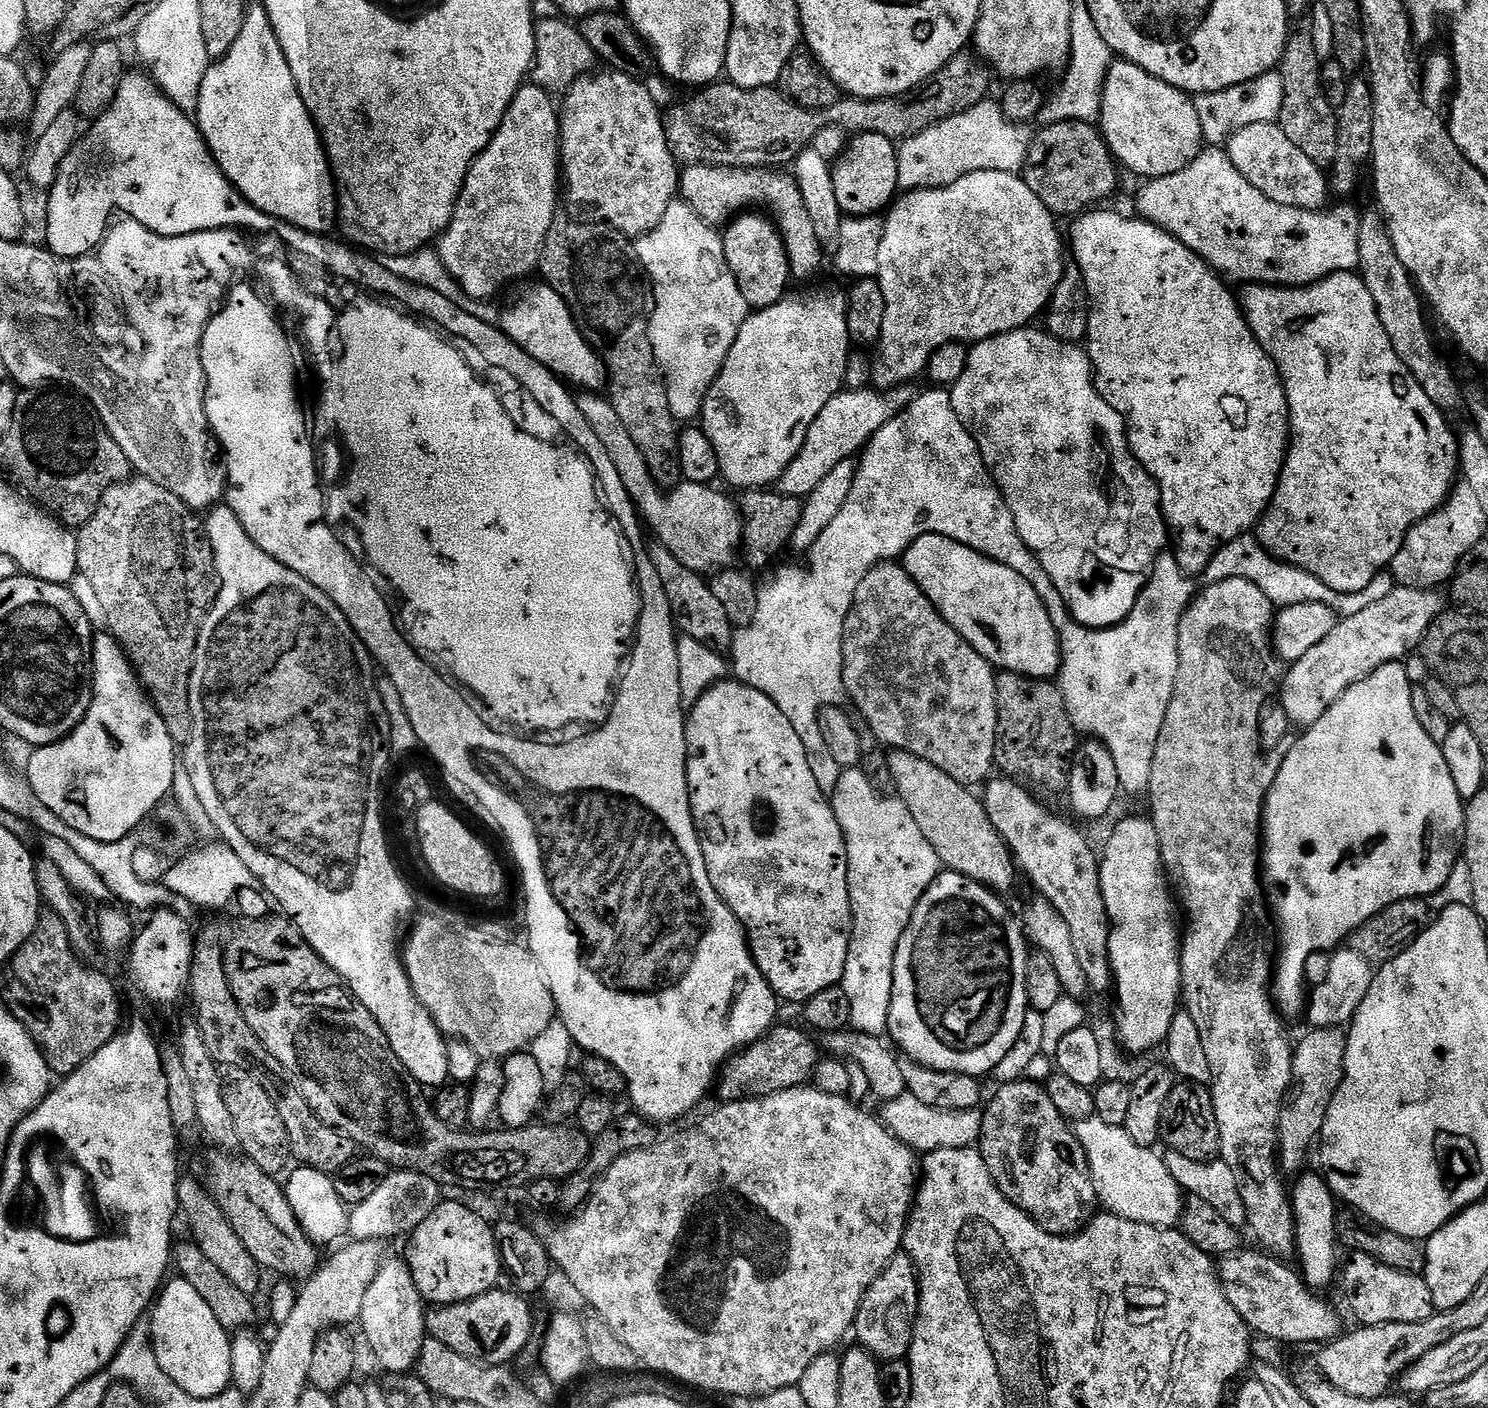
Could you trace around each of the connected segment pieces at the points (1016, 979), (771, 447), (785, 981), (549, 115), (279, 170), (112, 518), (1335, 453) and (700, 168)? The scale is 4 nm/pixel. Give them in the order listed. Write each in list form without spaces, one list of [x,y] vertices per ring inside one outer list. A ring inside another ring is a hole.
[[[944,870],[912,911],[894,958],[894,990],[887,1030],[891,1043],[905,1057],[908,1055],[909,1061],[939,1072],[984,1078],[994,1072],[1017,1041],[1029,1010],[1026,962],[1030,944],[1021,921],[1017,917],[1015,920],[1000,900],[1003,899],[997,893],[977,880]]]
[[[816,288],[813,292],[794,292],[785,294],[774,306],[753,311],[744,319],[738,330],[738,338],[734,338],[734,346],[730,346],[730,354],[704,399],[702,427],[706,438],[710,438],[710,446],[714,446],[714,454],[718,454],[720,476],[728,479],[734,487],[740,488],[739,490],[764,490],[775,485],[786,470],[786,466],[798,454],[798,450],[802,450],[806,442],[808,427],[812,425],[814,418],[818,418],[818,414],[822,414],[822,406],[826,406],[826,402],[830,402],[830,398],[834,398],[836,393],[845,387],[843,375],[846,374],[847,358],[850,353],[848,327],[846,326],[847,295],[836,288]]]
[[[725,678],[712,687],[708,687],[697,700],[697,704],[690,709],[686,716],[684,726],[686,742],[688,743],[688,797],[692,807],[692,817],[696,823],[696,833],[700,835],[702,854],[706,858],[706,866],[710,874],[710,882],[714,882],[714,890],[724,899],[724,904],[730,906],[730,910],[738,918],[738,922],[744,927],[744,934],[748,938],[748,946],[752,949],[752,957],[758,962],[764,960],[788,960],[788,968],[796,972],[803,966],[804,952],[812,956],[817,952],[824,956],[828,963],[828,976],[768,976],[768,984],[781,1001],[797,1000],[803,1002],[814,998],[818,990],[837,987],[844,979],[846,970],[846,958],[848,957],[848,937],[852,934],[852,903],[850,902],[850,890],[848,889],[847,870],[847,844],[844,841],[842,827],[839,826],[832,809],[832,801],[818,786],[817,779],[810,772],[808,751],[802,746],[802,738],[794,731],[794,726],[782,710],[778,710],[776,703],[762,690],[752,688],[748,684],[741,684],[735,678]]]
[[[531,82],[525,83],[518,92],[514,94],[514,98],[510,102],[510,106],[506,110],[506,114],[502,118],[498,130],[492,136],[492,140],[486,146],[486,150],[482,150],[482,154],[478,154],[478,158],[472,163],[472,169],[466,174],[464,185],[460,191],[460,197],[454,206],[452,220],[438,237],[438,251],[442,262],[446,266],[446,270],[450,270],[450,274],[460,283],[462,290],[466,290],[468,294],[479,300],[491,301],[493,299],[492,295],[494,295],[503,284],[509,283],[508,285],[511,285],[521,278],[531,277],[533,273],[537,271],[544,239],[550,230],[552,221],[557,219],[556,192],[558,196],[562,188],[562,169],[560,167],[560,118],[558,115],[557,101],[554,102],[552,100],[555,100],[553,93],[547,92],[545,88],[539,88],[538,85]]]
[[[262,6],[249,7],[242,22],[242,34],[234,41],[234,46],[220,61],[209,67],[202,78],[202,90],[198,110],[194,113],[204,141],[210,146],[222,174],[243,194],[250,204],[266,215],[292,224],[299,231],[327,233],[328,227],[338,216],[336,182],[328,156],[324,153],[324,143],[312,116],[298,94],[294,74],[286,62],[286,54],[274,34],[274,26],[268,11]]]
[[[136,474],[127,482],[114,484],[110,486],[110,490],[106,490],[106,494],[101,498],[94,514],[84,523],[84,527],[79,529],[76,536],[76,549],[78,550],[76,567],[79,575],[85,576],[92,583],[92,592],[96,595],[101,610],[104,611],[105,622],[108,623],[106,625],[107,631],[124,647],[124,653],[128,655],[128,661],[132,663],[132,669],[136,672],[140,683],[143,684],[144,691],[151,696],[152,705],[155,706],[162,722],[166,722],[166,730],[170,730],[170,738],[180,746],[187,745],[190,738],[190,726],[192,725],[190,718],[190,674],[192,673],[192,659],[196,653],[200,624],[204,621],[204,616],[209,608],[212,607],[212,601],[216,599],[218,587],[216,559],[212,543],[208,541],[208,533],[201,517],[199,520],[196,516],[199,515],[184,505],[182,498],[170,494],[170,490],[166,490],[166,486],[154,482],[149,476]]]
[[[1336,272],[1333,276],[1326,276],[1323,280],[1316,280],[1313,284],[1303,286],[1273,286],[1248,282],[1243,285],[1243,288],[1244,293],[1239,293],[1238,296],[1240,307],[1248,319],[1252,333],[1258,338],[1261,346],[1268,351],[1270,358],[1276,364],[1276,369],[1280,372],[1288,399],[1288,427],[1290,429],[1288,453],[1284,455],[1284,465],[1280,471],[1276,493],[1264,515],[1260,517],[1260,523],[1254,535],[1271,556],[1314,574],[1314,578],[1326,582],[1330,590],[1335,592],[1366,590],[1366,586],[1370,586],[1370,582],[1374,582],[1376,575],[1391,565],[1398,550],[1404,547],[1404,539],[1408,537],[1408,531],[1419,520],[1427,518],[1430,513],[1438,512],[1451,496],[1452,489],[1458,480],[1460,445],[1457,433],[1452,433],[1452,428],[1448,425],[1449,417],[1444,409],[1430,402],[1426,390],[1418,386],[1414,374],[1410,374],[1402,358],[1394,354],[1394,346],[1390,346],[1390,337],[1382,326],[1382,318],[1378,318],[1378,306],[1374,306],[1374,298],[1370,298],[1370,290],[1366,290],[1364,281],[1356,272]]]
[[[690,164],[680,173],[679,195],[684,203],[693,208],[706,223],[713,226],[724,226],[737,214],[743,213],[751,204],[761,204],[770,213],[771,219],[780,229],[780,236],[786,246],[788,265],[793,277],[798,281],[808,280],[824,264],[822,242],[818,234],[814,234],[814,222],[810,220],[810,213],[806,210],[806,202],[802,200],[802,190],[798,186],[795,175],[784,173],[784,170],[766,168],[726,168],[722,164]]]

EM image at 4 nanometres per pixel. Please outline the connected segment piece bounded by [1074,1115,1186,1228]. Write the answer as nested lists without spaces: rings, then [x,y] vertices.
[[[1095,1115],[1076,1122],[1074,1131],[1078,1142],[1082,1142],[1082,1150],[1088,1155],[1096,1198],[1105,1213],[1155,1228],[1176,1228],[1179,1225],[1184,1214],[1186,1192],[1170,1174],[1160,1152],[1138,1146],[1125,1128],[1106,1126],[1106,1122]]]

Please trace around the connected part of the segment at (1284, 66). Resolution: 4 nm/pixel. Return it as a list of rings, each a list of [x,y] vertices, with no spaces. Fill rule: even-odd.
[[[1293,31],[1288,38],[1288,45],[1278,65],[1282,78],[1284,97],[1280,111],[1279,125],[1286,130],[1286,138],[1310,158],[1310,162],[1321,166],[1330,166],[1338,154],[1338,126],[1336,125],[1336,108],[1328,101],[1324,93],[1324,84],[1320,81],[1322,62],[1318,58],[1318,50],[1314,50],[1314,38],[1311,31]]]

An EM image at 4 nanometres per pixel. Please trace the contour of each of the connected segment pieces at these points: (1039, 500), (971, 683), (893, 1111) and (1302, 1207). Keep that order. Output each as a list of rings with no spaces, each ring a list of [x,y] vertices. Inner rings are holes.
[[[1029,326],[1027,328],[1019,328],[1013,332],[1003,332],[997,336],[991,336],[985,340],[975,341],[968,349],[968,361],[966,362],[966,370],[962,370],[962,378],[958,378],[958,382],[951,385],[952,405],[959,419],[966,426],[966,430],[974,438],[974,442],[978,446],[978,450],[982,454],[982,458],[986,462],[986,466],[990,470],[994,482],[1000,487],[1000,492],[1008,492],[1006,500],[1012,500],[1012,511],[1016,512],[1014,522],[1018,526],[1018,532],[1022,540],[1028,540],[1028,544],[1032,544],[1032,548],[1036,548],[1036,552],[1040,552],[1040,560],[1044,560],[1044,568],[1048,568],[1048,572],[1052,572],[1052,580],[1056,580],[1056,584],[1060,584],[1060,592],[1064,592],[1064,596],[1068,596],[1068,604],[1074,602],[1076,606],[1076,621],[1083,624],[1086,628],[1112,628],[1116,624],[1121,624],[1130,614],[1130,610],[1134,606],[1136,599],[1132,596],[1122,596],[1122,592],[1118,590],[1090,590],[1086,592],[1086,588],[1082,590],[1082,584],[1072,584],[1082,568],[1080,568],[1080,558],[1082,558],[1082,548],[1088,546],[1086,540],[1094,540],[1094,536],[1088,538],[1088,534],[1096,534],[1098,528],[1098,538],[1100,544],[1112,544],[1112,552],[1114,554],[1128,554],[1134,560],[1140,562],[1140,558],[1136,558],[1138,554],[1142,554],[1136,546],[1136,542],[1152,548],[1152,550],[1165,551],[1165,544],[1170,540],[1170,529],[1164,519],[1164,509],[1160,507],[1158,498],[1158,489],[1156,481],[1153,480],[1143,466],[1137,464],[1136,455],[1132,453],[1132,449],[1128,446],[1128,433],[1124,417],[1120,415],[1118,410],[1114,410],[1114,406],[1110,406],[1102,398],[1102,394],[1098,394],[1096,382],[1092,379],[1092,362],[1088,358],[1088,353],[1083,347],[1077,346],[1075,343],[1067,340],[1059,340],[1057,336],[1051,336],[1047,330],[1041,330],[1039,327]],[[1040,370],[1048,372],[1048,384],[1044,388],[1038,388],[1038,380],[1036,374]],[[1136,518],[1146,518],[1142,524],[1134,522]],[[1104,520],[1113,520],[1114,526],[1104,526]],[[1117,520],[1130,520],[1130,530],[1126,526],[1120,526]]]
[[[878,563],[862,578],[844,623],[844,690],[881,745],[914,754],[967,788],[983,785],[993,775],[992,764],[994,768],[998,760],[996,677],[987,658],[942,618],[903,563]]]
[[[903,1092],[898,1098],[887,1101],[883,1105],[882,1119],[884,1127],[889,1128],[907,1148],[913,1153],[927,1154],[945,1148],[946,1150],[958,1150],[959,1148],[971,1148],[980,1143],[981,1113],[974,1108],[958,1110],[942,1110],[934,1106],[926,1106],[926,1102],[914,1098],[914,1094]]]
[[[1308,1170],[1295,1177],[1296,1185],[1291,1185],[1290,1199],[1296,1223],[1296,1253],[1298,1261],[1300,1260],[1299,1271],[1309,1288],[1324,1290],[1324,1287],[1335,1276],[1336,1279],[1338,1276],[1338,1260],[1336,1264],[1336,1252],[1338,1253],[1336,1238],[1338,1207],[1336,1208],[1336,1204],[1338,1205],[1338,1200],[1328,1185],[1327,1179],[1319,1171],[1316,1172]]]

